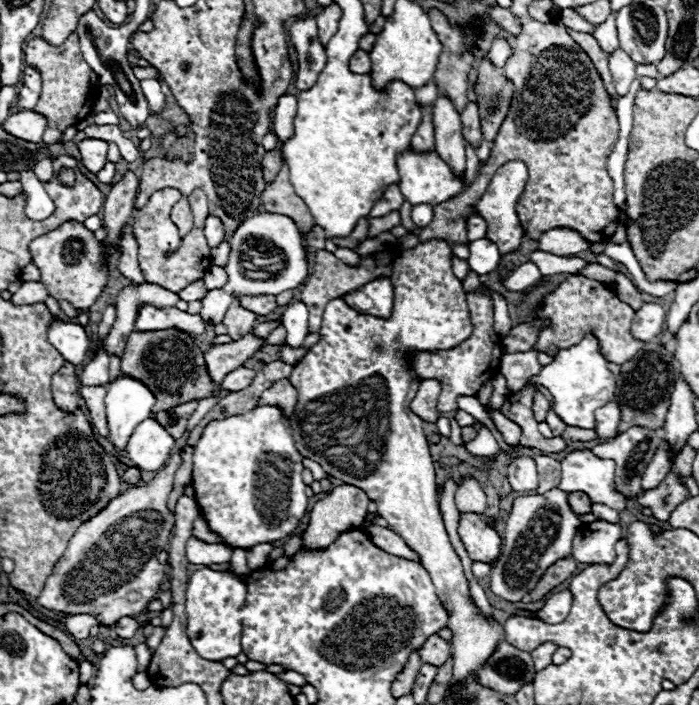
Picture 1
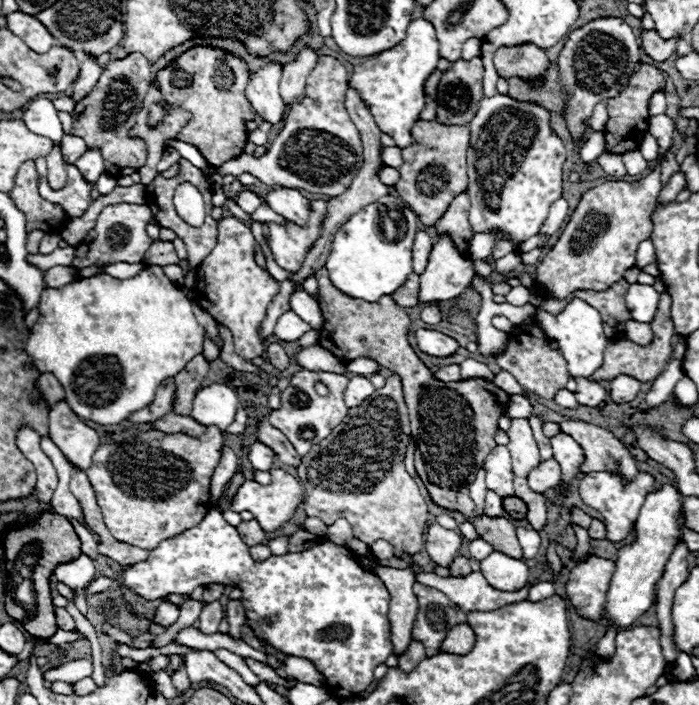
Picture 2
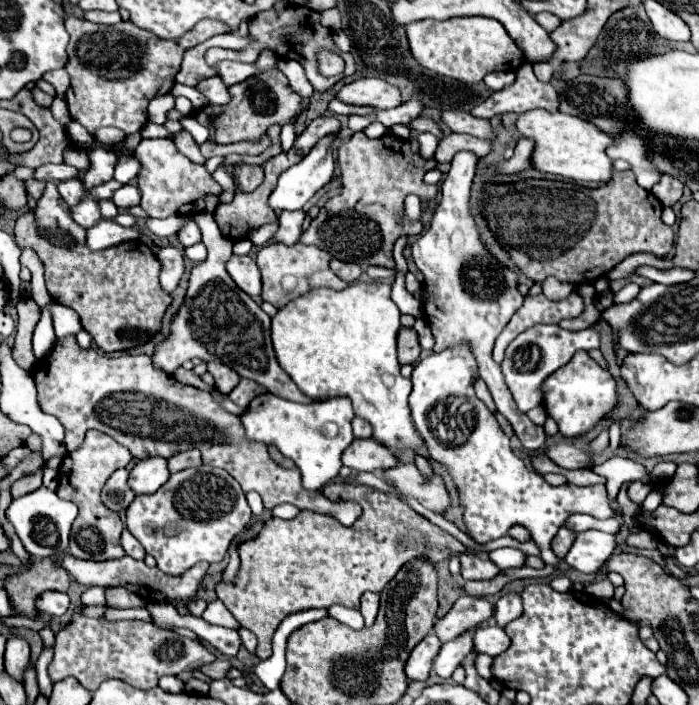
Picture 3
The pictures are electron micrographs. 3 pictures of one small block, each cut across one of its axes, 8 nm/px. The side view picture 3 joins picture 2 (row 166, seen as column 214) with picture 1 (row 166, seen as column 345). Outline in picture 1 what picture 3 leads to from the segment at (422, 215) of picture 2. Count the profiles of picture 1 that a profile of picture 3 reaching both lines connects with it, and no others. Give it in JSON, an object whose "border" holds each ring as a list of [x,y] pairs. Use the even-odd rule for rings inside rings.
{"border":[[[518,160],[508,162],[504,166],[500,166],[494,174],[494,178],[490,180],[486,192],[482,194],[482,198],[476,204],[476,212],[484,218],[486,222],[486,238],[492,240],[500,254],[508,254],[512,252],[516,246],[520,246],[520,240],[524,236],[524,230],[520,226],[518,214],[516,214],[516,204],[519,200],[526,185],[526,166]]]}

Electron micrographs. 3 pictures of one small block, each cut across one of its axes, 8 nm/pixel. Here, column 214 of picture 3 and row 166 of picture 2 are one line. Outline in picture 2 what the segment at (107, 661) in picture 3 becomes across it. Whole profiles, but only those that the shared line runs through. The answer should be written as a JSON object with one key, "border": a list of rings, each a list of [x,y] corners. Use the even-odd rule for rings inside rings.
{"border":[[[656,166],[646,178],[638,182],[606,182],[592,190],[588,190],[580,204],[576,206],[570,222],[566,224],[562,236],[558,238],[556,246],[548,250],[546,260],[540,260],[536,266],[536,284],[542,296],[554,296],[556,300],[564,300],[576,290],[606,290],[614,282],[618,282],[628,268],[636,264],[636,250],[642,240],[650,238],[652,222],[650,216],[656,206],[656,198],[662,190],[660,182],[660,166]]]}

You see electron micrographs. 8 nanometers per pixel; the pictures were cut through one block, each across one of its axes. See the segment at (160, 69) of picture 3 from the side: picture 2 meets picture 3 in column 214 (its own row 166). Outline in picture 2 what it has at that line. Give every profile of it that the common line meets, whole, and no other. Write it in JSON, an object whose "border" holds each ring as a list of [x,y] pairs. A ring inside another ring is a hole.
{"border":[[[24,162],[18,170],[16,184],[10,190],[10,198],[16,208],[26,216],[26,230],[62,232],[68,222],[68,214],[60,204],[52,204],[38,194],[38,172],[34,162]]]}

